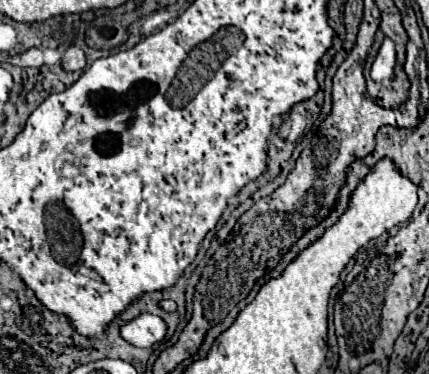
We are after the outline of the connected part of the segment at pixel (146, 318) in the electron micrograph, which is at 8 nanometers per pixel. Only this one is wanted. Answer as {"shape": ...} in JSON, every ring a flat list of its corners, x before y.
{"shape":[[138,314,134,320,126,322,120,328,120,334,124,336,126,342,138,348,148,348,164,338,166,324,160,316,154,314]]}

